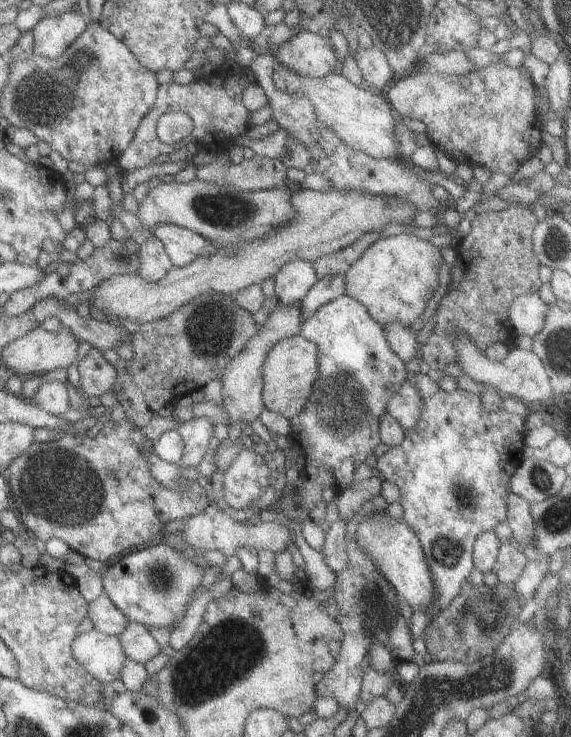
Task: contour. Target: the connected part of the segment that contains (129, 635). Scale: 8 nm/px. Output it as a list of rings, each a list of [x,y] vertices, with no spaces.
[[[128,621],[119,638],[126,657],[140,664],[146,664],[161,652],[160,645],[143,624]]]

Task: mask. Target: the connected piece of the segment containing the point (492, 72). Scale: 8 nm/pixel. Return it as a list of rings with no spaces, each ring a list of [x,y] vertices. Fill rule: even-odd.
[[[502,62],[488,64],[481,70],[475,69],[466,76],[413,71],[383,90],[383,94],[396,115],[424,122],[432,144],[448,152],[454,160],[462,162],[463,154],[470,164],[485,166],[492,173],[507,173],[513,176],[526,160],[535,158],[543,143],[542,127],[537,121],[535,88],[531,75],[524,66],[512,68]]]

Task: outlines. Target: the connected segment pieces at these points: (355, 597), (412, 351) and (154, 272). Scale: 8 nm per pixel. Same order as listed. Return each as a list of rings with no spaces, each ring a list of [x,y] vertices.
[[[347,538],[349,561],[344,570],[336,571],[336,580],[331,588],[338,606],[338,622],[342,626],[342,640],[336,664],[316,685],[318,697],[332,697],[340,708],[356,708],[361,691],[363,674],[369,667],[368,648],[372,642],[386,645],[390,638],[390,626],[400,615],[399,595],[392,585],[382,576],[376,564],[360,550],[356,539]]]
[[[390,322],[383,326],[384,336],[388,340],[388,346],[394,350],[394,354],[402,359],[405,363],[412,360],[416,354],[421,350],[425,342],[425,335],[427,331],[417,335],[411,327],[402,326],[398,322]]]
[[[154,235],[140,246],[138,258],[139,266],[136,274],[150,282],[164,278],[173,267],[164,245]]]

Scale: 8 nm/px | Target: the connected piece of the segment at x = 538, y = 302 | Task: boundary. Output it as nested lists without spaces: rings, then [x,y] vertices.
[[[536,293],[515,297],[507,308],[509,322],[515,336],[534,337],[545,324],[548,305]]]

